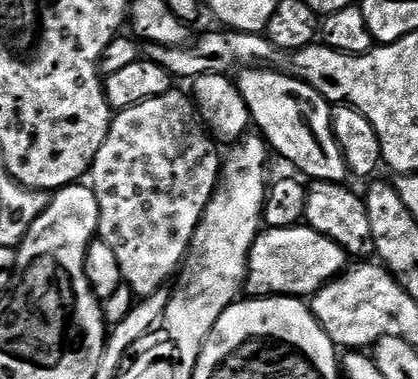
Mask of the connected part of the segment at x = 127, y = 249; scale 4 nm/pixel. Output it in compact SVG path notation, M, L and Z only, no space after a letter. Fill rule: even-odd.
M172 90L157 98L149 98L137 106L114 113L111 129L97 150L97 158L89 173L89 186L95 191L99 207L98 239L104 240L117 254L123 284L136 297L152 296L189 256L191 240L195 237L207 203L211 201L221 175L221 152L211 133L200 120L194 99L185 91Z

